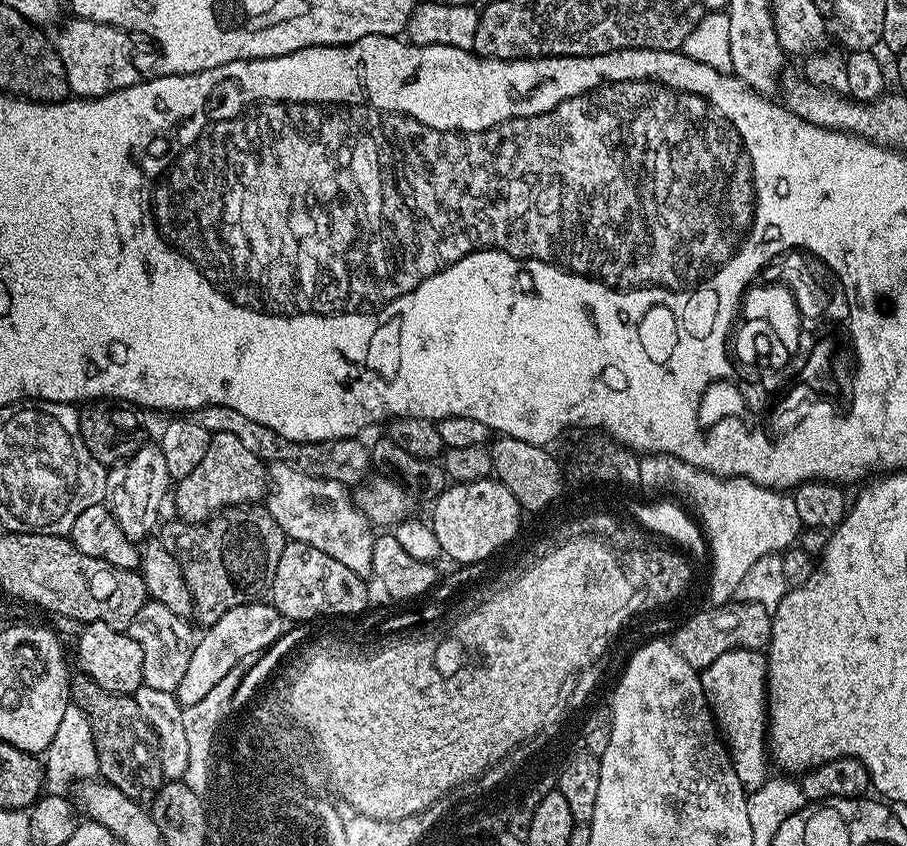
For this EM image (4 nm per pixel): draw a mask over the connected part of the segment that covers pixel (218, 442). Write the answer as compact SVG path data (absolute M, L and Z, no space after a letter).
M217 432L213 435L210 446L206 446L202 462L198 462L198 466L194 466L194 470L190 470L190 474L186 474L186 478L175 485L176 512L180 515L177 517L185 524L203 525L221 515L218 505L266 496L269 488L270 472L265 461L250 454L250 450L246 450L246 446L242 446L234 434Z

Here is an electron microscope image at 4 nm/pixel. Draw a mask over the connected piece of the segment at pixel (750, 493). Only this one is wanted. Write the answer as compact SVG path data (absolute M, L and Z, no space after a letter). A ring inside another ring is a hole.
M657 457L645 460L643 478L663 486L665 493L681 501L689 500L699 527L706 528L712 551L712 585L708 592L713 605L727 605L739 593L740 584L756 562L793 547L796 535L802 532L791 495L763 488L744 476L721 476L682 458Z

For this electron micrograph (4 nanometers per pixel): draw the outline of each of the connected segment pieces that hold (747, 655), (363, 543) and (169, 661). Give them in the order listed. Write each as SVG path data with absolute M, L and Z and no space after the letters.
M755 648L730 649L700 672L700 681L719 735L731 755L738 782L742 782L747 793L758 791L770 777L770 703L765 653Z
M275 467L272 474L275 478L272 490L276 492L276 498L267 501L267 511L278 522L285 537L306 542L337 559L359 577L369 579L373 575L373 542L376 536L370 532L371 521L361 507L354 504L347 488L333 480L319 480L296 472L292 467Z
M152 598L145 603L131 619L127 621L126 631L128 636L134 642L138 642L138 646L142 650L142 666L144 667L143 687L153 688L154 690L164 690L166 692L175 693L176 688L182 681L182 676L186 672L187 663L190 662L194 635L188 629L188 624L176 612L171 612L164 604L159 604L159 599Z

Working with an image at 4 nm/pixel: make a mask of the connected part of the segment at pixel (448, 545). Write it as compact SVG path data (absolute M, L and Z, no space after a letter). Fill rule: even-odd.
M495 478L465 484L452 482L431 505L430 523L443 555L448 555L450 559L456 560L457 565L463 566L466 561L492 551L492 547L512 535L519 507L519 502L513 502L512 496L508 494L508 487Z

